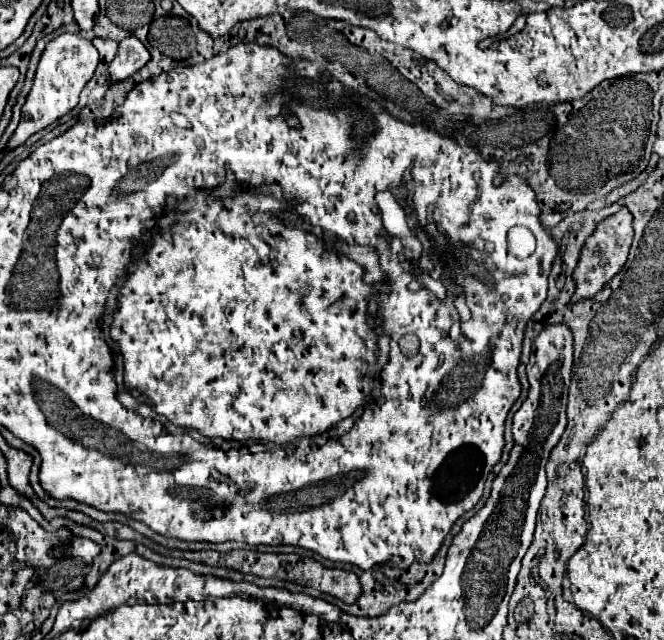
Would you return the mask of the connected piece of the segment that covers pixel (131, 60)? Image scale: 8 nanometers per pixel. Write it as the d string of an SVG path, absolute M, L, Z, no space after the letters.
M124 38L120 42L120 48L116 52L116 58L108 66L108 78L110 82L122 82L130 78L134 72L138 72L142 66L146 66L150 60L150 52L138 38Z

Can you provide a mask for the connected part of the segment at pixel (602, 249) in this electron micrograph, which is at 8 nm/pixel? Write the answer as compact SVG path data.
M622 208L618 214L602 220L596 228L596 232L588 238L588 244L584 246L584 252L580 256L580 262L576 266L574 272L574 280L576 280L576 300L584 300L584 298L592 298L596 292L600 292L600 288L604 288L604 284L608 280L612 280L624 266L626 258L628 258L628 250L634 238L634 230L632 230L632 214L628 208Z

